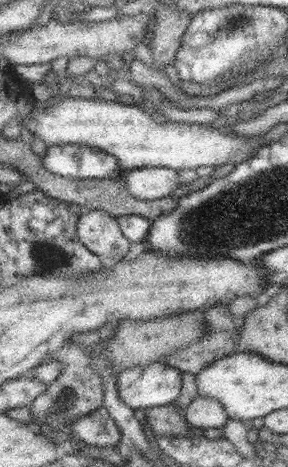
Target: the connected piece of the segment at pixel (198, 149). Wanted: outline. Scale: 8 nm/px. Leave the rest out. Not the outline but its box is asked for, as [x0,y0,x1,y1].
[24,97,267,171]

